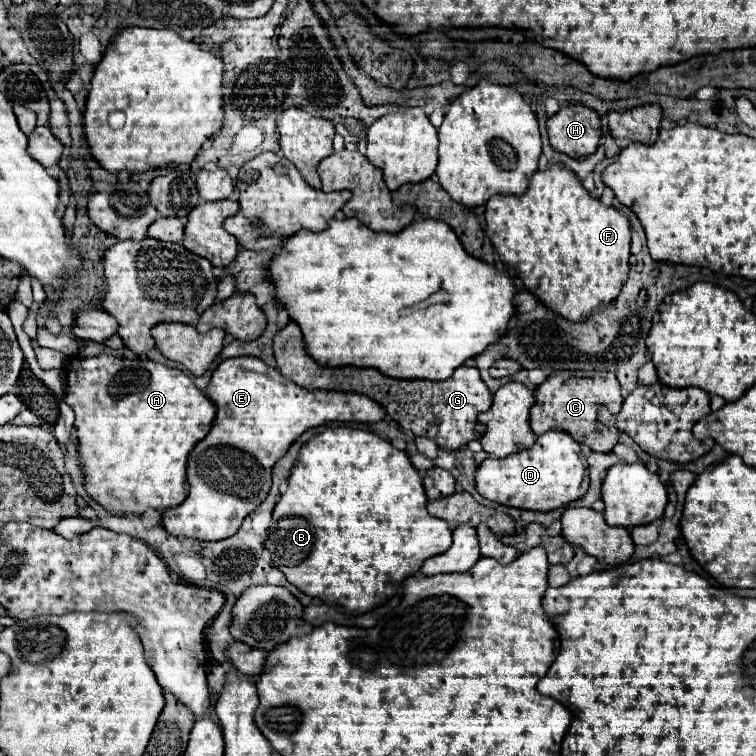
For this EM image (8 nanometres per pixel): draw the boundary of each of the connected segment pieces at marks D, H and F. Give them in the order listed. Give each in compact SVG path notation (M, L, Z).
M548 431L536 437L532 449L512 453L504 459L484 459L476 471L476 489L484 499L500 505L528 511L552 511L586 495L588 463L580 443L564 435L564 431Z
M580 103L566 105L554 117L548 119L548 137L550 137L550 145L554 147L554 151L566 153L572 159L588 157L598 149L598 143L600 143L600 137L602 137L600 117L598 117L596 111L588 109L586 105L580 105Z
M550 165L546 171L536 171L532 181L530 181L530 187L524 195L494 195L488 203L486 203L486 235L490 237L496 253L500 255L500 261L514 269L514 273L522 279L524 287L540 301L544 303L552 313L560 315L560 317L566 317L568 321L584 321L590 317L590 313L594 311L600 311L604 309L610 301L614 301L622 289L622 285L626 283L628 279L628 259L630 259L630 223L624 215L620 215L614 207L604 207L598 199L590 197L590 193L582 187L580 179L570 173L570 169L566 167L558 167L558 165Z

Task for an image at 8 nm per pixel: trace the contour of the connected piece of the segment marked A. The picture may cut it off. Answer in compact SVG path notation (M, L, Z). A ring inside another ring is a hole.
M100 353L96 357L82 357L74 355L68 359L68 363L62 367L66 373L66 397L64 401L74 409L76 413L76 431L78 431L78 463L82 467L82 477L84 477L84 487L88 495L100 503L106 511L112 515L142 515L146 509L170 509L182 503L186 499L186 461L194 445L206 437L206 433L212 427L216 407L206 395L192 383L192 379L180 371L180 369L170 369L162 363L154 363L150 359L122 359L114 357L108 353Z

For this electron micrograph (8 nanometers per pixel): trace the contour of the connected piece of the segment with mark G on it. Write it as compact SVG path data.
M288 323L274 339L274 357L276 357L276 363L278 363L278 369L280 373L294 381L298 387L306 389L306 391L316 391L316 389L324 389L324 391L352 391L352 393L362 393L370 399L374 399L378 405L382 405L386 409L386 413L406 431L414 433L414 435L420 435L420 437L430 437L438 443L440 449L446 449L446 451L456 451L460 447L464 447L466 443L474 441L474 439L480 439L484 435L484 429L478 421L476 421L476 415L482 413L482 411L488 411L492 407L492 395L486 387L486 383L480 379L480 373L476 367L458 367L454 371L454 375L446 381L424 381L424 379L418 379L418 381L400 381L400 379L392 379L392 377L386 377L382 375L380 371L376 369L360 369L360 367L322 367L318 365L312 357L308 357L304 345L302 345L302 333L298 329L296 323Z

